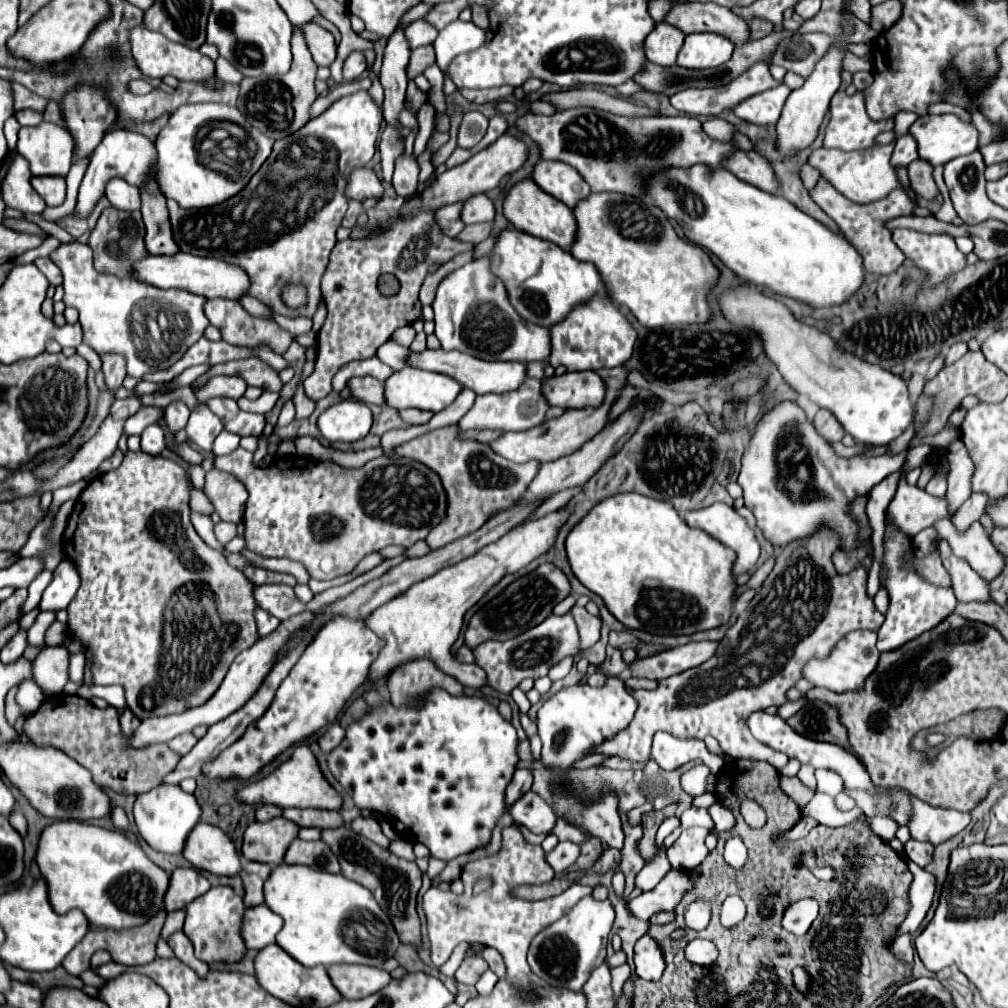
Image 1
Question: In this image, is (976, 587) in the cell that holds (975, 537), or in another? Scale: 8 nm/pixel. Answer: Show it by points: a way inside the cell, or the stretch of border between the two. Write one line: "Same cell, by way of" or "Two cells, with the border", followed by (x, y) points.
Two cells, with the border (942, 540), (946, 539), (950, 543), (950, 546), (952, 547), (954, 554), (956, 556), (961, 556), (962, 558), (967, 559), (969, 565), (989, 584)

